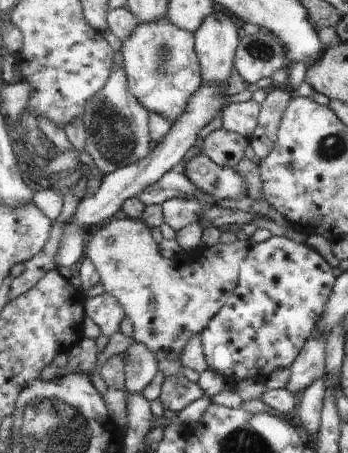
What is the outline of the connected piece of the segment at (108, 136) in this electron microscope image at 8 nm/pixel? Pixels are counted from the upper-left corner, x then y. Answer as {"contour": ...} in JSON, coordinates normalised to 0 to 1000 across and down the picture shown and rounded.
{"contour":[[[325,146],[302,196],[250,234],[241,272],[250,285],[244,336],[267,349],[273,366],[302,389],[417,353],[443,329],[431,289],[431,243],[376,208],[368,168],[353,148]]]}

